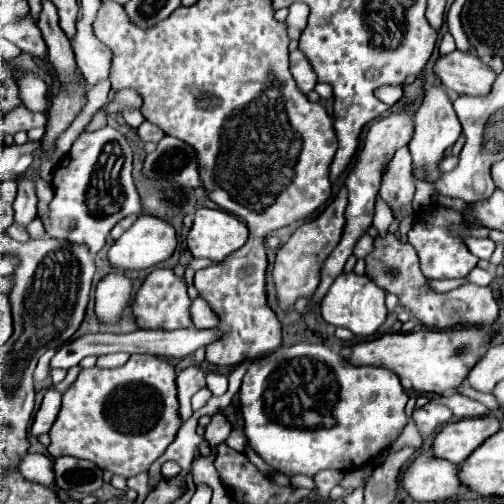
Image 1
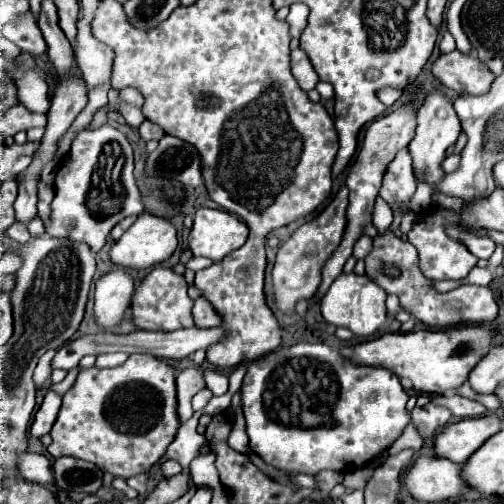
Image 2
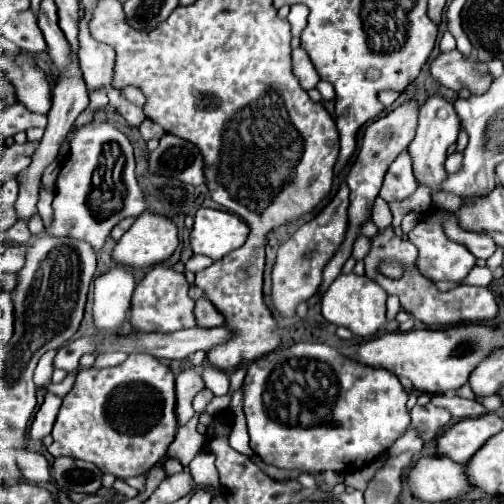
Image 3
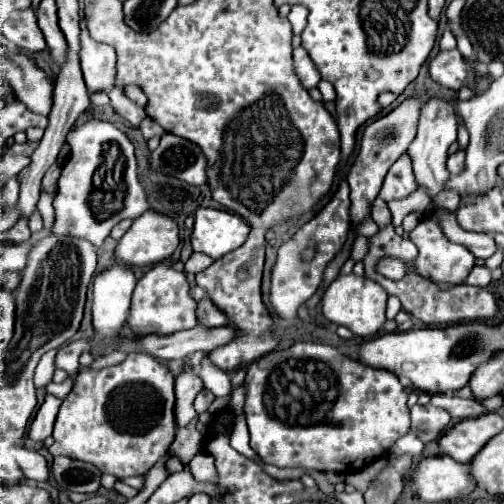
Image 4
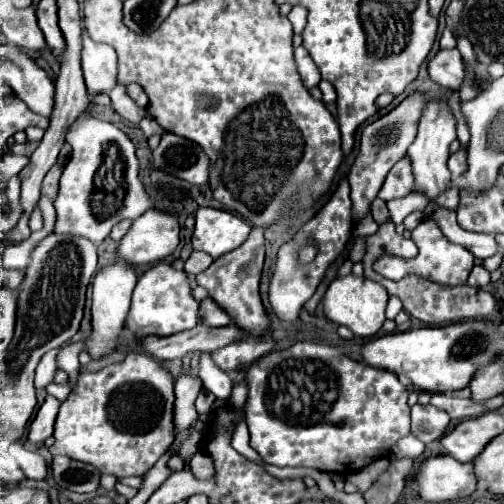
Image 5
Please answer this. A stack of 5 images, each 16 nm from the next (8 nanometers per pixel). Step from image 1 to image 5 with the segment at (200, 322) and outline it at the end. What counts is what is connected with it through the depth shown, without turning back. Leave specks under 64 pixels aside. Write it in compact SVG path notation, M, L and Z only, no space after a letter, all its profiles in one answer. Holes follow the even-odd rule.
M204 298L200 302L200 318L206 326L228 326L232 324L232 316L228 316L226 310L218 308L218 304L214 304L214 300Z

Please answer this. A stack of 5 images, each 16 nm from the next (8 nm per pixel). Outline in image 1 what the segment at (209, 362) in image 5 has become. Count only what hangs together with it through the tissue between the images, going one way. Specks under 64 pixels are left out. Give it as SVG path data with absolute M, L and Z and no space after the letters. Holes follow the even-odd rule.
M206 370L206 388L214 394L214 396L222 396L228 390L228 376Z

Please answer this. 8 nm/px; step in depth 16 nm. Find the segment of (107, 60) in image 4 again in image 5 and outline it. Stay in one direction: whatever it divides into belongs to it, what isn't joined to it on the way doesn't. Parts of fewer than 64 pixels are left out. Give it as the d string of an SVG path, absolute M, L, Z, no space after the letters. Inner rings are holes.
M84 34L82 68L84 68L88 96L108 94L116 86L116 76L118 76L116 52L108 44L92 42L88 34Z

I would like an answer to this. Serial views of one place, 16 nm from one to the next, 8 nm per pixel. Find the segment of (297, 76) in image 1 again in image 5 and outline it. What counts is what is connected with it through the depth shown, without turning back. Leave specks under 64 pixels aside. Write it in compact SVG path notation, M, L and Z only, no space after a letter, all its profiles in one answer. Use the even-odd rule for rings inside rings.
M298 46L298 48L294 50L294 56L296 56L298 72L300 72L304 84L306 84L308 88L318 86L318 82L320 82L320 72L318 72L318 66L314 64L314 60L310 58L308 50L306 50L304 46Z

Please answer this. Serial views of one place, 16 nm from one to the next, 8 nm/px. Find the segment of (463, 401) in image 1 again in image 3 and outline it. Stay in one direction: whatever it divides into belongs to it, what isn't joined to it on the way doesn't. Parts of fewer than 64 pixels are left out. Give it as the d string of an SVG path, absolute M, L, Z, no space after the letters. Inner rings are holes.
M436 394L436 396L432 396L432 404L446 408L452 414L452 418L478 418L478 416L486 414L486 408L480 402L466 400L460 396Z

